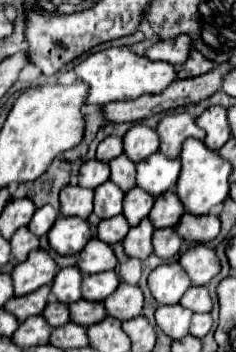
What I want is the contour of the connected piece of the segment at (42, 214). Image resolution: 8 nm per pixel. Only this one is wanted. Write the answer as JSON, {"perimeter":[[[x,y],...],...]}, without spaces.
{"perimeter":[[[43,206],[43,208],[39,208],[35,214],[33,214],[33,218],[31,218],[31,222],[29,222],[29,230],[35,234],[35,236],[43,236],[43,234],[47,234],[49,230],[51,230],[51,226],[53,226],[53,222],[57,220],[57,216],[59,216],[59,212],[53,208],[53,206]]]}

